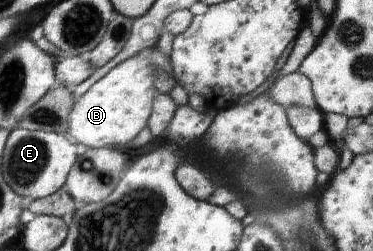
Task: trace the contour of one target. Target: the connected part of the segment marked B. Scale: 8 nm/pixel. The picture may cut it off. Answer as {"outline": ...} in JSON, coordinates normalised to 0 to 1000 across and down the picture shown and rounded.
{"outline":[[[418,183],[311,259],[201,398],[201,418],[182,458],[180,542],[204,574],[223,570],[239,590],[340,578],[397,502],[421,367],[413,339],[416,291],[442,283],[458,295],[458,255],[456,227],[442,227]]]}

